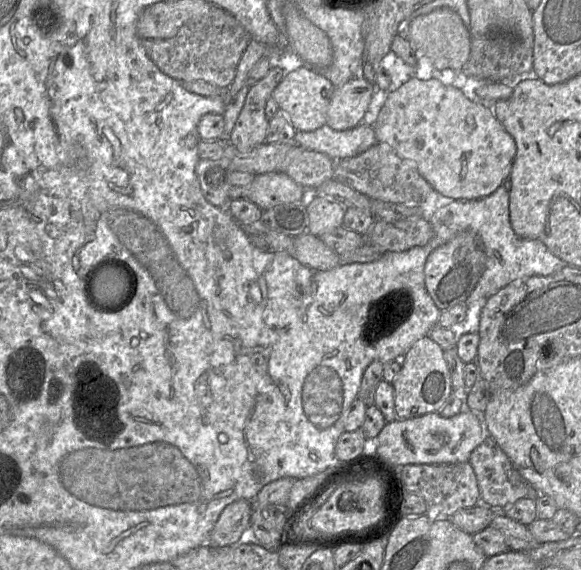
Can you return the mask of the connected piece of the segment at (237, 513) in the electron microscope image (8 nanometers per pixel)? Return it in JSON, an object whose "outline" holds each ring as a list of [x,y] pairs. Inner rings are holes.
{"outline":[[[241,499],[227,505],[209,533],[207,543],[214,547],[235,544],[245,538],[250,526],[250,501]]]}

